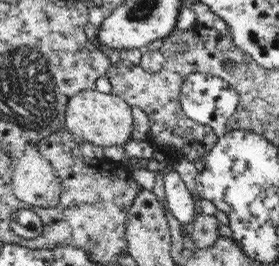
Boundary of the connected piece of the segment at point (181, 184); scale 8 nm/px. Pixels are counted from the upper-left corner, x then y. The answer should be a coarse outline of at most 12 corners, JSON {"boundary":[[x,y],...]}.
{"boundary":[[173,169],[163,180],[169,210],[181,224],[193,223],[192,194]]}

